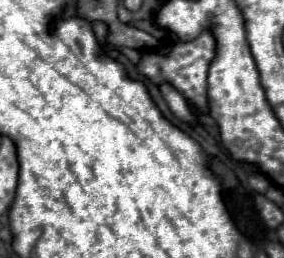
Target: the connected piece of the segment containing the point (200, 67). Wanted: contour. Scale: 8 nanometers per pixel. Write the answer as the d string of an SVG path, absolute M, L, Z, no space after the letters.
M205 28L195 40L191 42L175 42L171 52L159 54L159 52L141 52L141 58L137 62L137 72L145 78L149 78L155 86L171 84L193 108L197 108L201 114L209 114L209 98L207 98L207 74L209 66L217 54L217 40L213 36L211 28Z

